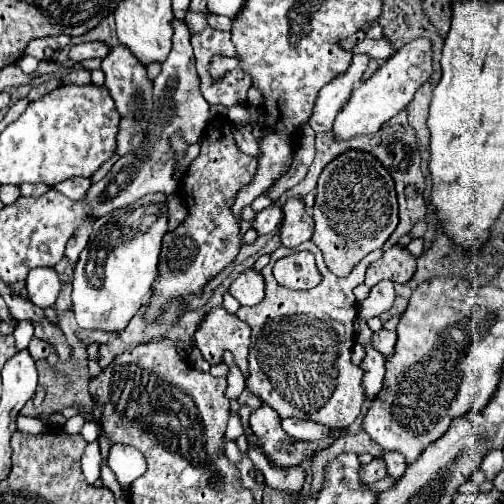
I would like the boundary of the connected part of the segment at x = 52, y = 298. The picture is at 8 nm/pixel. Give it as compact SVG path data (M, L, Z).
M30 269L26 277L26 291L28 299L40 307L52 307L60 293L60 279L54 269Z

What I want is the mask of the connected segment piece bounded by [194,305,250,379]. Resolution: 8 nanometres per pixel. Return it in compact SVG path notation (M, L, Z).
M222 305L214 307L194 335L196 347L210 365L224 363L224 351L234 355L236 367L248 379L248 345L250 329L238 317L226 313Z

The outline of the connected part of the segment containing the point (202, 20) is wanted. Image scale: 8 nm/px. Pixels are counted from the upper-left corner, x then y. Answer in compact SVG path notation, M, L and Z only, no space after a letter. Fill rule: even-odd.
M188 13L186 23L192 27L192 31L194 31L194 33L198 33L198 31L202 31L202 29L206 29L206 27L208 27L204 13Z

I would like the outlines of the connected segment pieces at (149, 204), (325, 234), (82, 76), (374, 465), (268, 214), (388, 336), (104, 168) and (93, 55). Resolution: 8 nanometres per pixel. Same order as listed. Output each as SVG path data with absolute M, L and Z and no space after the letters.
M146 195L140 201L94 221L86 249L74 265L72 307L76 323L92 331L122 333L142 307L156 279L162 237L168 231L166 195Z
M348 151L326 165L318 179L312 243L324 253L328 269L346 277L368 253L380 249L398 225L398 203L390 173L364 151Z
M86 69L70 71L60 81L62 81L62 85L88 85L90 83L90 71L86 71Z
M372 461L372 463L360 467L360 481L362 483L374 483L374 481L384 479L384 477L386 477L384 461Z
M266 207L264 211L260 211L252 223L252 227L256 229L258 235L268 235L276 229L280 229L282 225L282 209L280 207Z
M380 329L378 333L372 335L372 347L376 347L376 351L380 351L386 359L394 353L394 343L396 343L396 331Z
M115 152L113 156L107 162L105 162L91 177L92 183L97 183L98 181L102 180L119 158L120 156Z
M80 43L70 49L68 59L72 63L80 63L86 59L104 59L108 53L110 53L110 47L104 43Z

